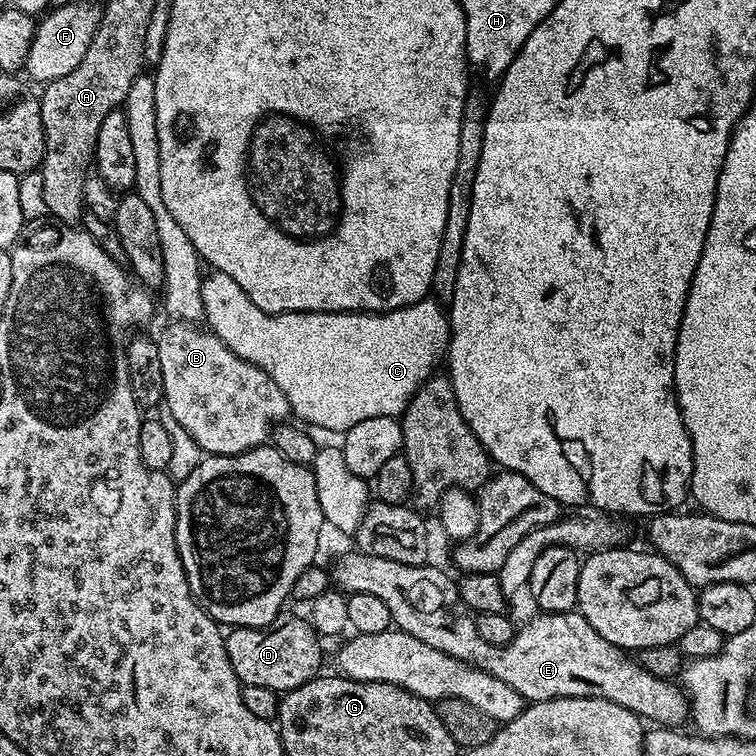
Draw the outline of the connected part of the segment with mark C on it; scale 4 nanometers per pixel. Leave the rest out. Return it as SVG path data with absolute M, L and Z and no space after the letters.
M215 270L205 271L201 279L201 288L204 318L212 335L217 336L231 352L238 354L238 358L242 358L265 372L269 379L272 380L274 386L286 398L291 415L297 421L303 422L313 429L325 428L328 432L343 434L349 432L354 426L358 426L358 422L366 422L366 418L382 418L383 416L403 417L409 404L415 400L416 393L429 380L433 379L435 372L432 371L435 370L436 363L439 360L441 363L445 359L448 350L450 320L445 313L444 316L440 313L439 308L436 306L437 301L432 298L422 299L417 304L399 308L394 312L267 312L258 306L254 306L254 302L250 302L246 290L242 290L242 286L238 286L238 282L234 282L234 278L230 278L230 274L222 274Z

